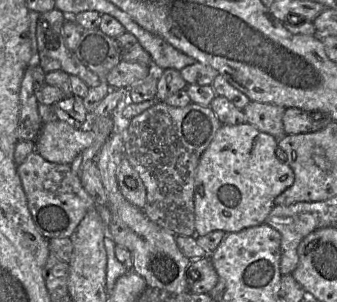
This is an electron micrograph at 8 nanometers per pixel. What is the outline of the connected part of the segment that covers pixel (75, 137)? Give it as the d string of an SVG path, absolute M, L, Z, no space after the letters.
M57 119L43 124L34 141L35 151L49 162L71 164L80 152L93 144L94 139L91 129L78 129Z

